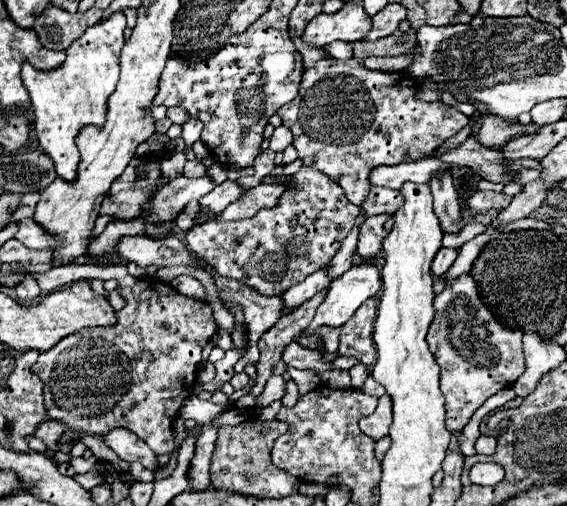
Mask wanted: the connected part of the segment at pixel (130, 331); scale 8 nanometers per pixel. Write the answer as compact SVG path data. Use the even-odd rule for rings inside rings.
M144 276L142 290L128 294L124 300L126 306L116 312L116 326L82 328L80 332L66 336L66 340L60 340L54 348L38 356L32 372L44 382L44 406L50 418L94 436L104 436L112 428L122 426L144 440L158 456L172 454L176 448L172 434L174 418L178 416L182 402L192 396L196 370L202 362L202 348L218 330L212 306L202 300L172 294L172 288L166 282L152 276Z

